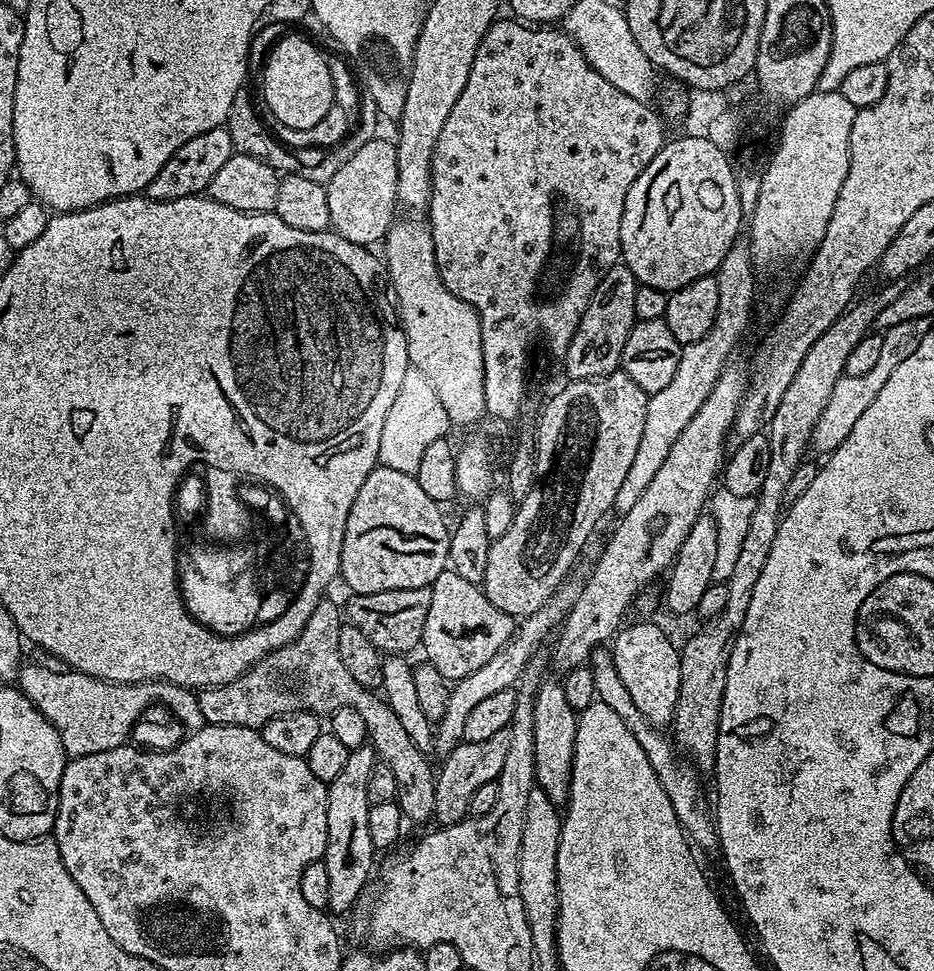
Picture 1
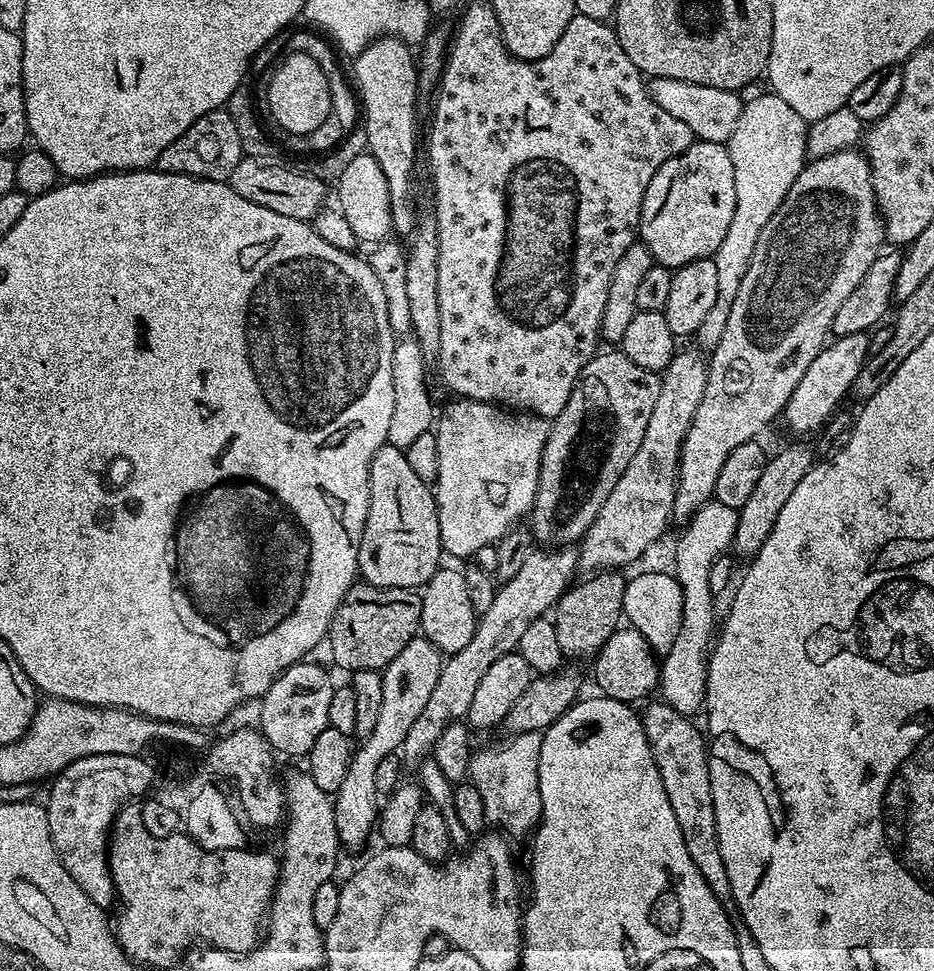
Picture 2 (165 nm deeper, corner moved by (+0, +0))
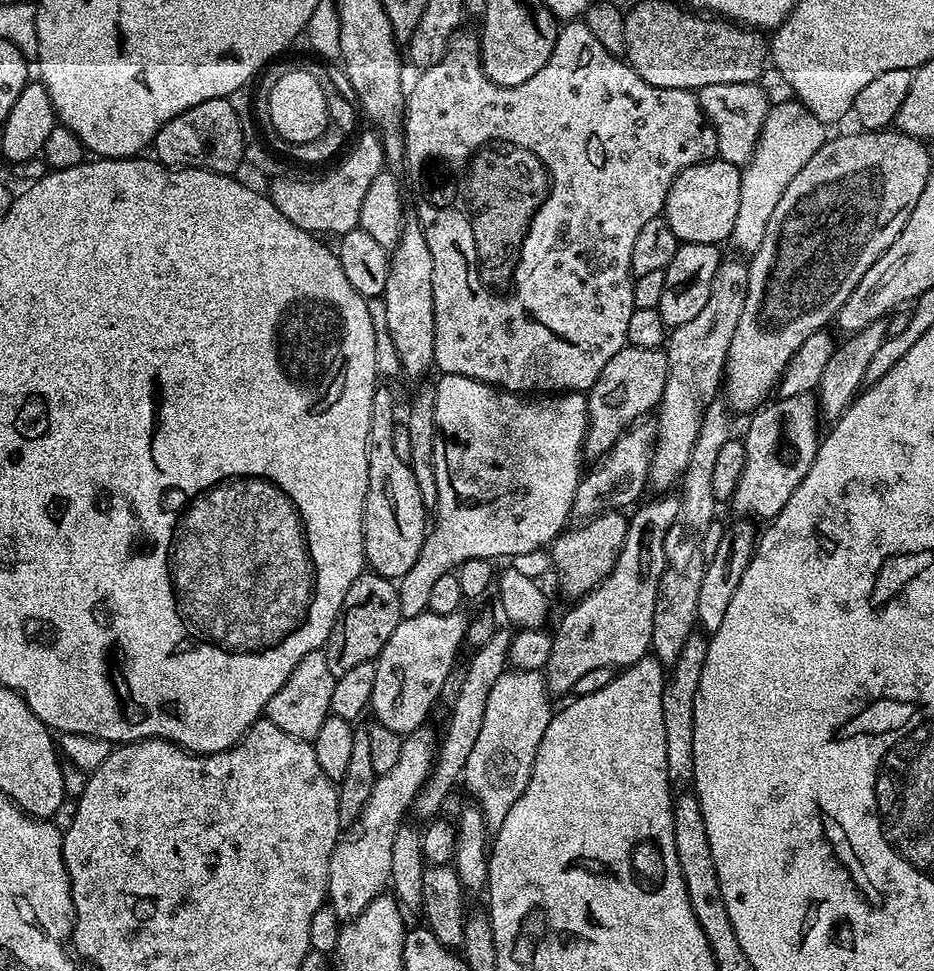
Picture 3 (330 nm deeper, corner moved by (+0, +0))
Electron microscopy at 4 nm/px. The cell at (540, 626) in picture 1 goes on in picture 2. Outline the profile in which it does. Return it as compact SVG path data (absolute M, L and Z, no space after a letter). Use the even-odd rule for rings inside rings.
M692 348L685 352L684 349L677 351L670 366L664 369L658 402L654 402L654 411L650 413L646 435L634 458L630 458L630 466L626 466L614 490L610 490L610 498L602 502L598 518L594 518L579 541L578 564L585 573L627 569L627 564L634 563L667 530L668 520L673 519L672 507L676 497L676 483L680 477L682 442L686 438L686 430L690 430L698 402L702 402L708 377L705 353Z

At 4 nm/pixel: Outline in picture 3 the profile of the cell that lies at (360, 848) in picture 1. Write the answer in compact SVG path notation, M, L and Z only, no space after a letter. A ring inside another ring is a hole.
M457 610L450 614L422 611L414 618L402 618L394 626L386 646L376 657L374 694L370 712L375 723L401 734L413 732L429 723L428 715L437 706L442 684L457 667L456 651L465 643L469 617Z

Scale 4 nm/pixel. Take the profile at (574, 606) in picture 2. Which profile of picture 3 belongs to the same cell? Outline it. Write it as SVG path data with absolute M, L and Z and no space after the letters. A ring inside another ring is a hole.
M620 510L599 512L596 516L587 517L583 522L577 523L580 524L577 528L569 527L552 541L550 553L552 552L552 560L556 563L556 572L560 575L560 588L569 596L569 601L575 602L590 590L597 588L610 574L610 570L614 570L618 554L626 542L628 521L629 517Z

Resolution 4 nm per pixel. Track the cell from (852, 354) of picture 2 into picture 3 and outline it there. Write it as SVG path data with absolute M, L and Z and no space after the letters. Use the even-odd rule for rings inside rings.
M813 393L798 394L797 396L780 396L751 413L748 429L742 433L744 449L746 450L746 466L742 466L742 478L738 478L738 486L734 490L730 507L744 518L755 518L770 522L790 502L790 494L806 478L810 466L814 462L816 452L820 448L822 439L822 417L818 407L818 400Z

